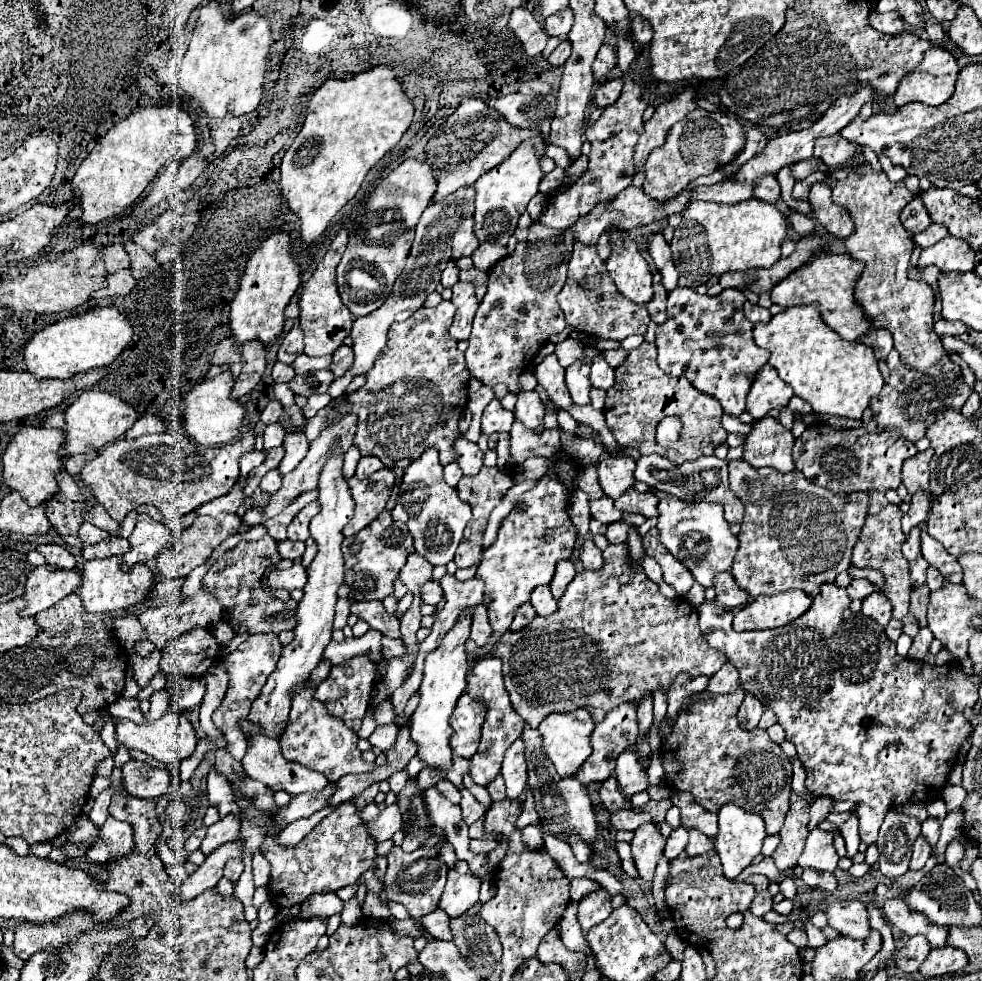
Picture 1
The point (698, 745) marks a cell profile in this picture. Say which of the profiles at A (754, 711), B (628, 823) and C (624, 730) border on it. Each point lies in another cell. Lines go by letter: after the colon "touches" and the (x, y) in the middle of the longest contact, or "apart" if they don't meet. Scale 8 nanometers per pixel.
A: touches (737, 716)
B: apart
C: apart

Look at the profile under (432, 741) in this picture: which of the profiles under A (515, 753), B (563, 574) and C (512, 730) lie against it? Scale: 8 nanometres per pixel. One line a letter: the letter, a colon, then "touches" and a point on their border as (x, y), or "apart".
A: apart
B: apart
C: touches (466, 677)

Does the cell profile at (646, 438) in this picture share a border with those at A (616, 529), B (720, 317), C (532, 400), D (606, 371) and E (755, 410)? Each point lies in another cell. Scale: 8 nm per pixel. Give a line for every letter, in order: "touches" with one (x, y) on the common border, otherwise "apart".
A: apart
B: touches (686, 379)
C: apart
D: touches (614, 380)
E: apart

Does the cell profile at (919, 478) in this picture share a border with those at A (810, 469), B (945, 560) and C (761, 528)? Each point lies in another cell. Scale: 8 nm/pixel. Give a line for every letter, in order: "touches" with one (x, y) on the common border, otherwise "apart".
A: touches (903, 463)
B: apart
C: apart

